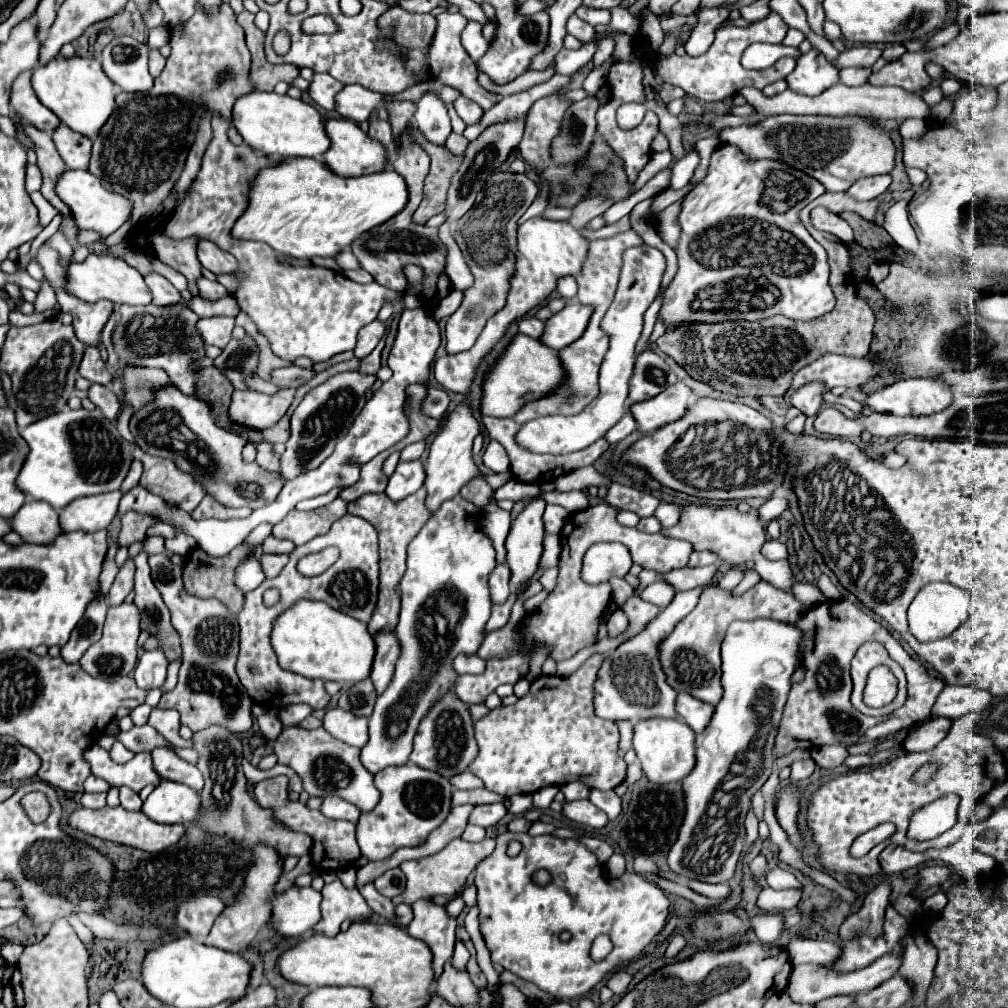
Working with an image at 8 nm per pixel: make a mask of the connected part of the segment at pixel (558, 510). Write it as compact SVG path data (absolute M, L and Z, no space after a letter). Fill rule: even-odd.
M547 504L545 508L545 514L543 514L543 522L545 522L545 532L547 534L559 534L565 520L567 520L569 512L561 506L555 506L555 504Z

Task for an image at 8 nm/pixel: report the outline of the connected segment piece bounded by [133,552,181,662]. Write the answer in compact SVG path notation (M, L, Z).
M139 552L135 558L135 604L141 612L141 628L149 630L151 634L159 634L161 646L159 650L165 652L167 660L173 662L181 656L179 636L169 622L169 610L163 604L151 576L147 564L147 552Z

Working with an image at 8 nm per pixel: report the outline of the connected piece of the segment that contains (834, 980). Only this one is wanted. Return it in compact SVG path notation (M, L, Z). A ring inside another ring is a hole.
M891 952L887 956L881 956L879 960L869 964L867 968L847 972L847 974L837 974L837 972L833 972L825 966L817 966L817 964L799 964L799 966L793 966L785 992L799 1004L817 1004L819 1000L835 996L835 994L853 994L855 996L855 994L867 992L867 990L887 982L891 976L895 976L899 972L899 968L901 968L899 952ZM821 994L823 994L823 998L821 998Z

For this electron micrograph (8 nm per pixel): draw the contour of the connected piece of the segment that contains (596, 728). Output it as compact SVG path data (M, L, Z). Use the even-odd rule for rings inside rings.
M593 654L567 678L539 676L533 680L529 694L519 698L517 704L493 708L475 722L479 756L469 770L483 780L485 788L509 798L575 780L589 780L589 788L613 790L625 780L627 764L617 756L617 724L601 720L593 708L593 684L603 660L603 654Z

